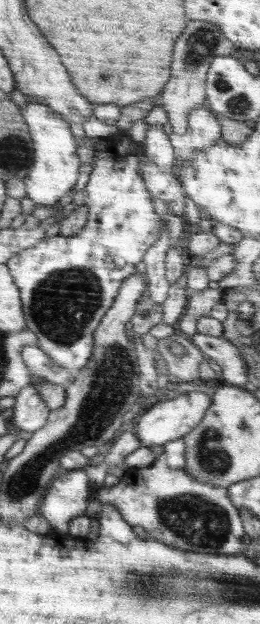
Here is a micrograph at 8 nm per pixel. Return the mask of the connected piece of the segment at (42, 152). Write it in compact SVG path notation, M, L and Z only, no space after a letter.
M25 95L25 99L27 103L20 107L20 111L34 143L34 162L22 182L26 186L26 197L29 200L39 206L53 207L59 198L63 198L75 186L81 162L77 158L77 148L65 118L61 118L52 107L37 102L35 98L31 100Z

